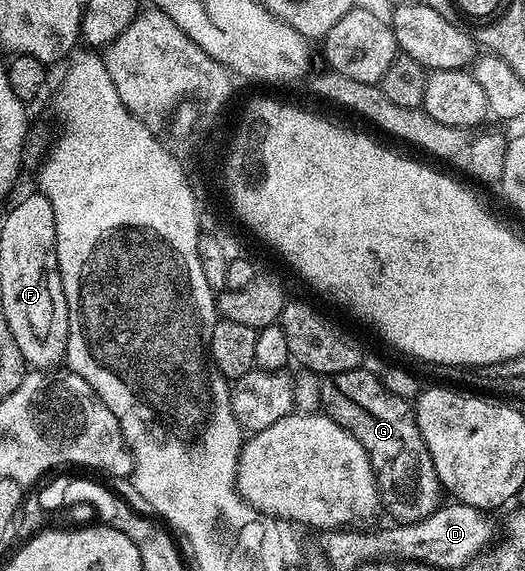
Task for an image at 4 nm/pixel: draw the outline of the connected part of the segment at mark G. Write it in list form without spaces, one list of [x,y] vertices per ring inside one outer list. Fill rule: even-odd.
[[[365,367],[353,368],[350,372],[341,372],[335,376],[327,376],[321,381],[322,399],[321,407],[325,415],[331,416],[344,430],[357,438],[360,446],[364,448],[370,466],[374,471],[374,481],[378,484],[378,498],[381,507],[391,516],[391,521],[400,524],[420,522],[431,516],[443,503],[444,489],[436,474],[436,466],[428,454],[428,446],[420,434],[418,417],[414,415],[411,401],[396,398],[382,385],[381,379],[370,372],[365,372]]]

